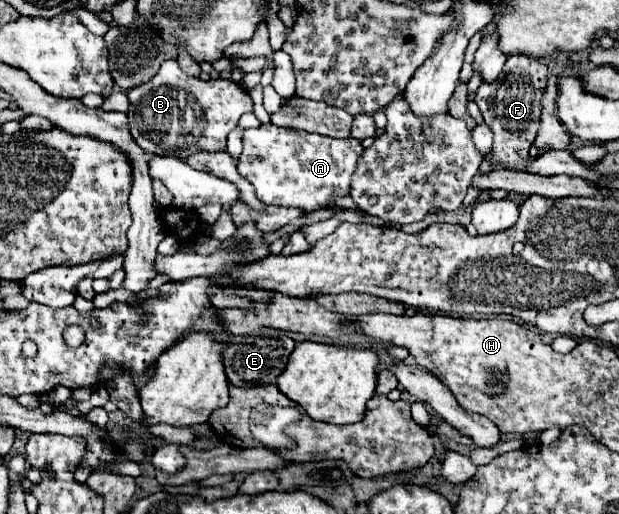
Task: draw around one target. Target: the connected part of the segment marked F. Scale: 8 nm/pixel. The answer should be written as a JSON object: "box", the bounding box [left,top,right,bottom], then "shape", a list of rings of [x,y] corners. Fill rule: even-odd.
{"box":[476,55,548,167],"shape":[[[512,55],[508,57],[496,81],[482,83],[478,87],[476,105],[480,107],[486,125],[494,133],[492,157],[496,161],[502,161],[510,167],[522,167],[528,163],[528,149],[532,147],[540,125],[540,99],[546,87],[546,77],[548,67],[540,63],[540,59],[528,55]]]}

